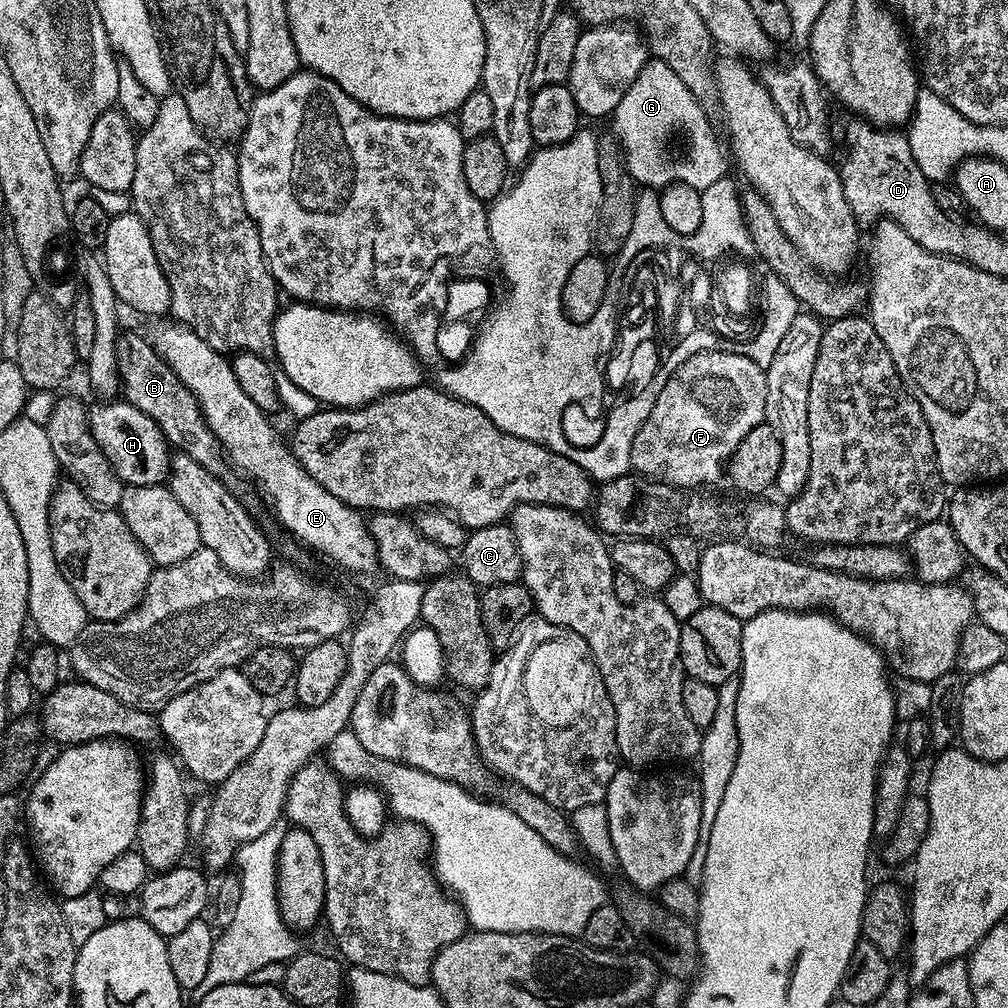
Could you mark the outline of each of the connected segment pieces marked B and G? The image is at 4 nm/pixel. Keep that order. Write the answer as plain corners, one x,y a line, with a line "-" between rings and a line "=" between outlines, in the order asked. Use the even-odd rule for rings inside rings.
121,331
116,341
116,369
120,371
122,396
142,414
146,414
164,431
164,438
173,449
194,458
215,476
228,478
234,468
220,440
204,420
203,410
195,394
170,370
165,360
149,346
147,339
136,332
=
655,58
649,59
638,78
634,78
630,90
622,94
622,102
618,102
610,117
610,122
616,126
614,135
620,142
620,151
629,174
637,185
653,190
663,190
670,184
678,183
703,190
729,175
729,153
726,148
724,153
708,120
711,120
709,113
705,112
694,94
690,94
690,86
674,74
670,65
-
679,128
688,139
688,153
681,160
675,160
668,153
668,139

